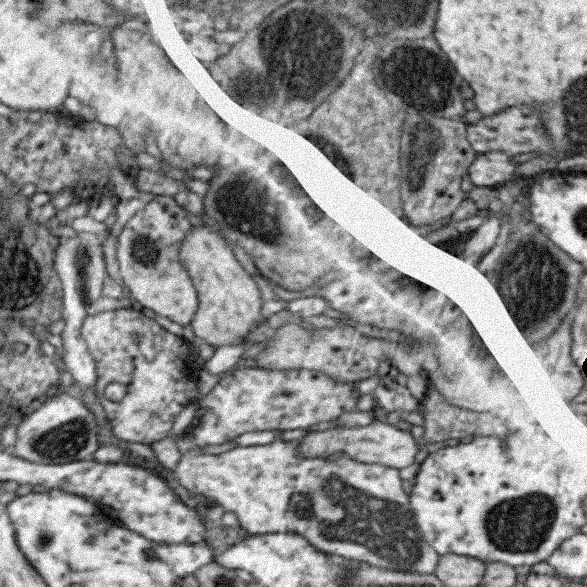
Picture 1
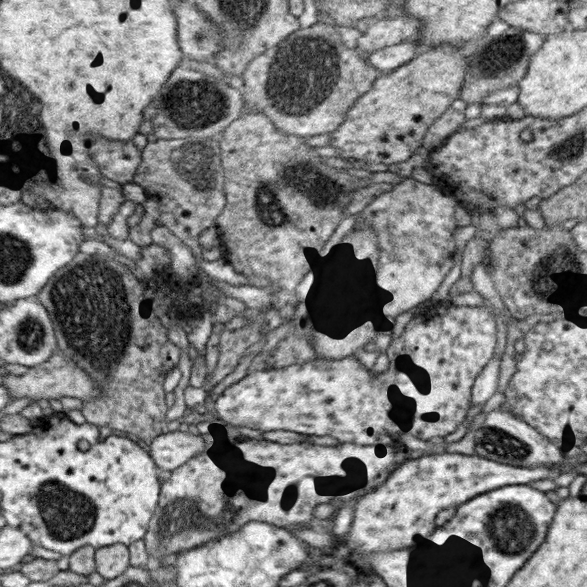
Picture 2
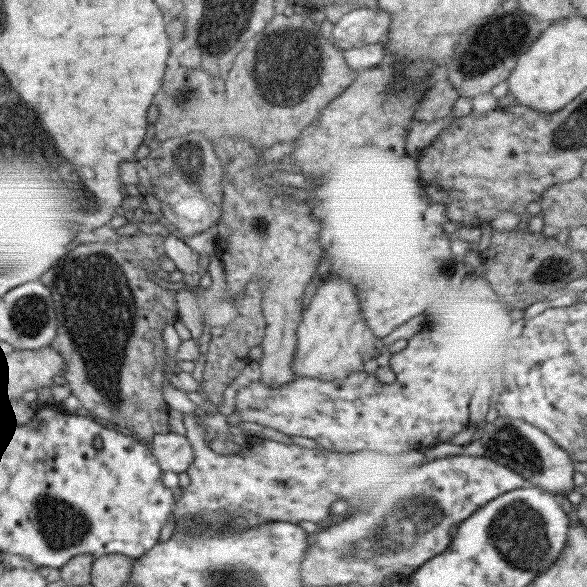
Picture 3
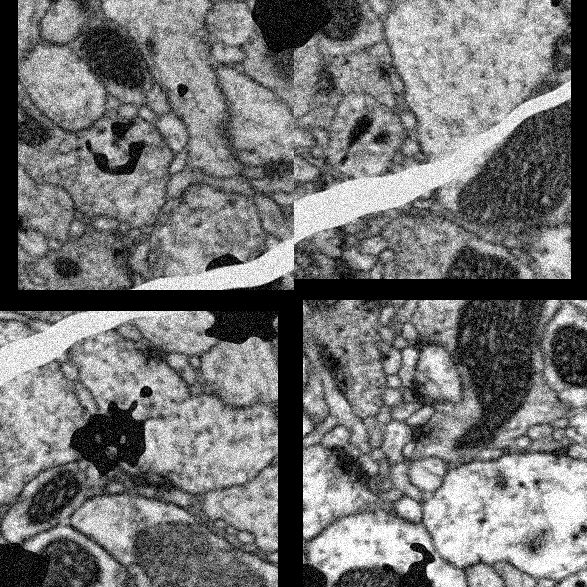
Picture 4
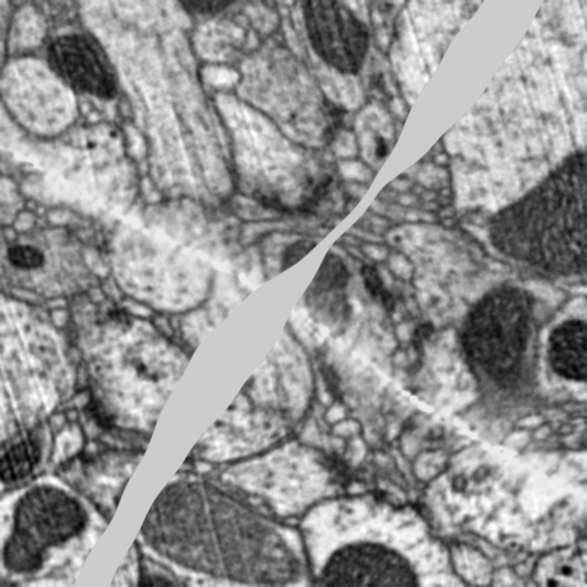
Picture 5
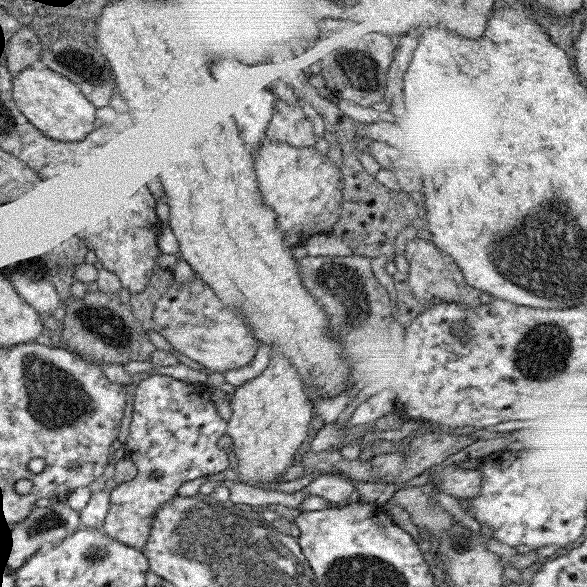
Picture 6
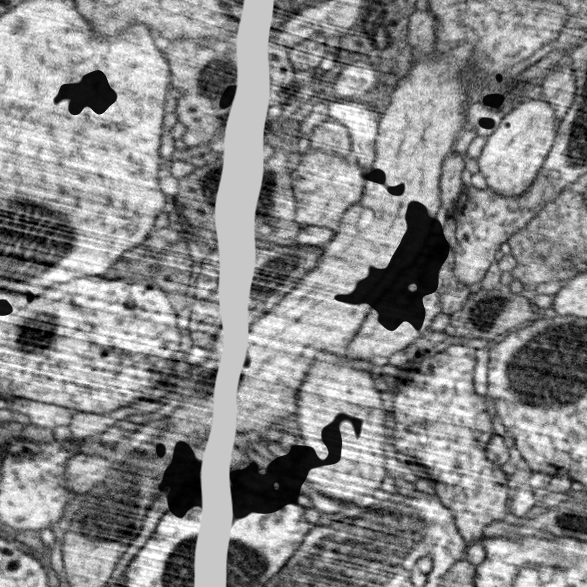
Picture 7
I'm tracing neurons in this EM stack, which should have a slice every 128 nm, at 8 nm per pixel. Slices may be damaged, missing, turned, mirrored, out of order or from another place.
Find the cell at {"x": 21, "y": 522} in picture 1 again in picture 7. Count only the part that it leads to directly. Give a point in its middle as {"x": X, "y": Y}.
{"x": 523, "y": 584}

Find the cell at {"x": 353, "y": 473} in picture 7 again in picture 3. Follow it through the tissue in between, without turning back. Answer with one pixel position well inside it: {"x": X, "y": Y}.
{"x": 335, "y": 342}

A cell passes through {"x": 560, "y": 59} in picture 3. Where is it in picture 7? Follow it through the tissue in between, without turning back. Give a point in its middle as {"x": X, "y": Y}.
{"x": 513, "y": 156}

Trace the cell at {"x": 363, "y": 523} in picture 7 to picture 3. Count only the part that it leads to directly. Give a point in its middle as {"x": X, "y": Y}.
{"x": 414, "y": 517}

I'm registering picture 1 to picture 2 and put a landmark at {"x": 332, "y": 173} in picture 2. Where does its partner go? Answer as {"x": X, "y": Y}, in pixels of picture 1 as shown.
{"x": 239, "y": 187}

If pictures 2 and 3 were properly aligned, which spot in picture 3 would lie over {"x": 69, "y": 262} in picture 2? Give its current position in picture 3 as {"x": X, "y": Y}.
{"x": 72, "y": 255}

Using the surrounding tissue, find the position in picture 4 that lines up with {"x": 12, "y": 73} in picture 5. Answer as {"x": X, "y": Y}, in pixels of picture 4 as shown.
{"x": 43, "y": 78}

